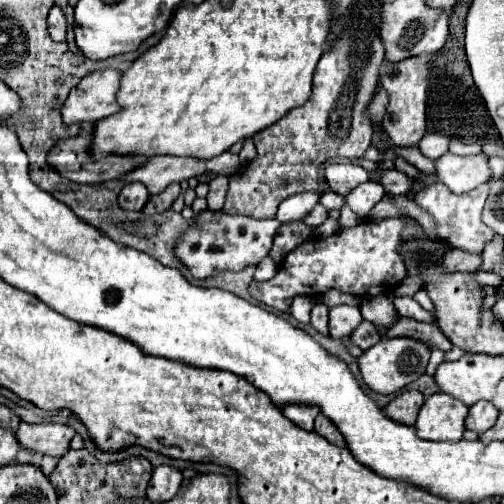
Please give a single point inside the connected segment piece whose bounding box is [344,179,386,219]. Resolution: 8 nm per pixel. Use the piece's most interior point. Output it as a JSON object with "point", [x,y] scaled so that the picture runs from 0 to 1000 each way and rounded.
{"point":[722,391]}

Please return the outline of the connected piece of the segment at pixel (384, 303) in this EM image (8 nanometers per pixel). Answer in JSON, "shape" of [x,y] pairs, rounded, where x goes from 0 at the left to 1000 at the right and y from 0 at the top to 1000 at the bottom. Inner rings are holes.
{"shape":[[[746,585],[738,593],[722,593],[714,605],[718,629],[726,637],[738,637],[746,649],[774,649],[786,633],[782,613],[782,585]]]}

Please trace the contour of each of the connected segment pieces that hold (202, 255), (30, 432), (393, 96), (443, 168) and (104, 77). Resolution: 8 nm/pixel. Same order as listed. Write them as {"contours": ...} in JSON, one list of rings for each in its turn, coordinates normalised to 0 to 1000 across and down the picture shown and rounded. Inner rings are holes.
{"contours":[[[[401,419],[389,427],[389,438],[381,446],[381,458],[357,474],[357,490],[349,490],[349,506],[365,526],[377,530],[377,542],[389,554],[409,554],[425,546],[437,534],[476,538],[488,526],[516,522],[552,462],[560,442],[552,435],[500,435],[484,427],[448,427],[448,423],[425,423],[425,419]]],[[[40,839],[36,875],[71,899],[123,907],[151,855],[127,839]]],[[[810,113],[802,121],[790,125],[762,125],[758,141],[754,141],[754,173],[770,185],[770,208],[766,208],[766,224],[758,236],[758,256],[762,264],[774,272],[774,284],[790,288],[790,292],[821,292],[829,288],[829,280],[841,272],[845,264],[845,181],[849,181],[849,129],[841,121],[841,113]]],[[[885,304],[873,315],[861,319],[865,327],[865,351],[877,359],[897,383],[925,383],[948,371],[952,363],[968,359],[968,312],[937,308],[937,312],[913,312]]],[[[202,137],[171,149],[135,188],[123,212],[131,248],[198,240],[238,220],[230,185],[238,177],[242,145],[234,137]]]]}

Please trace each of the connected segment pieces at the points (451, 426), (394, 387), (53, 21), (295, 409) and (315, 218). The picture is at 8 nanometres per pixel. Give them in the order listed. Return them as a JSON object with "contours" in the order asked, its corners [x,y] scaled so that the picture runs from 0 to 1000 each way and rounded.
{"contours":[[[[861,780],[845,788],[821,847],[829,851],[833,871],[909,875],[921,859],[925,823],[929,808],[921,800],[885,780]]],[[[786,669],[786,673],[754,673],[742,688],[726,692],[710,720],[714,720],[714,736],[718,748],[726,756],[726,764],[734,772],[742,772],[746,780],[786,780],[794,772],[802,772],[806,764],[813,764],[817,756],[825,756],[849,724],[853,712],[853,692],[841,677],[833,673],[817,673],[817,669]]],[[[107,10],[95,26],[95,62],[99,62],[99,73],[107,81],[131,77],[131,34],[127,34],[127,22],[115,10]]],[[[571,804],[560,812],[560,819],[595,851],[623,855],[623,827],[635,819],[631,808],[603,808],[603,804]]],[[[631,403],[631,407],[615,419],[615,427],[603,435],[603,442],[615,446],[615,450],[631,450],[631,446],[639,446],[647,435],[651,435],[651,419],[647,419],[643,411],[635,411],[635,403]]]]}

